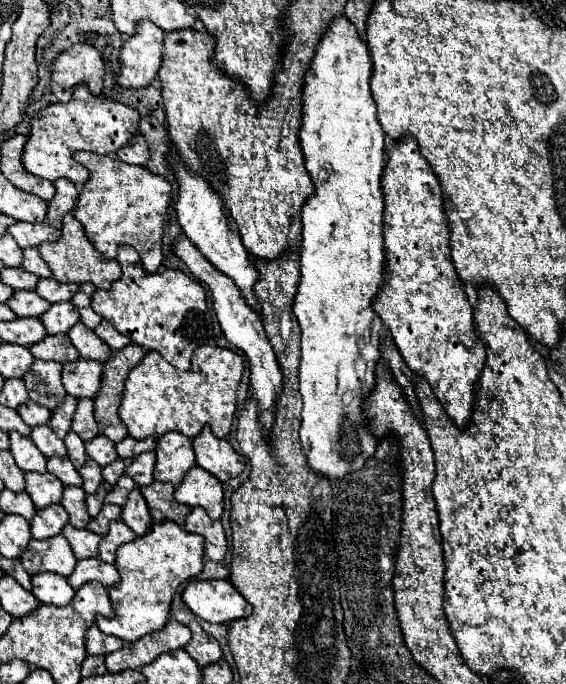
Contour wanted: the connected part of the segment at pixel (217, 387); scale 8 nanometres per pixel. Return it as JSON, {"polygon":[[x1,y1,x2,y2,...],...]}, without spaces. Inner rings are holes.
{"polygon":[[201,345,195,349,191,357,191,369,175,369,157,351,149,351,145,359,131,369,125,381,125,393,119,407,119,417,127,425,129,435,133,439,161,437,167,431,179,431,193,439,195,435,199,435,205,423,211,427,215,437,227,437,233,425,233,415,237,411,237,387,241,377,243,377,243,357,231,349]]}

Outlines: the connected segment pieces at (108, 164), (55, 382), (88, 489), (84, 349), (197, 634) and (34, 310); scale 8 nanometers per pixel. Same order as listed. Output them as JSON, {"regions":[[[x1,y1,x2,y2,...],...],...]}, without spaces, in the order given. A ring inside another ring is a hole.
{"regions":[[[75,151,73,157,85,165,91,173,89,181,83,185,83,191,79,193,79,201,75,207,75,217,81,221,81,225,85,227,85,235,87,239,95,245,97,251,101,251,107,259,115,259,117,255,117,247,119,245,131,245,137,249,137,253,141,255,141,265,145,267,147,273,155,273,163,261,163,231,165,225,169,223,169,205,171,205,171,183,161,177,151,173,147,167,141,165,129,165,123,163,115,157,105,157,105,155,97,155,91,151]],[[35,361,23,377,29,391,29,399,53,411,65,399,65,387,61,383,63,365,57,361]],[[91,459,79,469,79,475,83,477,83,491,85,493,95,493,97,487,101,485,101,481,103,481,101,467,95,461,91,461]],[[77,323,75,327,71,327,69,337,83,359,95,359,105,363,113,355,111,347,107,347,89,327,83,327,83,323]],[[191,621,189,629,193,633,193,639,191,639,191,643,185,645,185,651,199,663,199,667,217,663,223,655,217,639,213,639,209,633,205,633,197,621]],[[15,291,7,305,17,317,39,317,47,307,51,307,51,303,43,301,35,291]]]}

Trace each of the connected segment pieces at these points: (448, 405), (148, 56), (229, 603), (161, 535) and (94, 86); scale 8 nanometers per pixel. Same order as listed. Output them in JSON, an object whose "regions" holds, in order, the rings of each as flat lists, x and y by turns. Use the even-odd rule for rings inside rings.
{"regions":[[[413,137,399,139,387,149,389,163,383,171,383,195,385,195,385,249,387,249,387,279,375,297,375,313,389,327,393,341,403,355,405,363,419,377,427,379,433,393,445,407,447,415,459,429,465,429,473,413,475,385,485,367,485,343,475,335,473,307,467,301,463,283,451,263,451,237,449,219,443,207,441,183,431,171,427,159,421,157,417,141]],[[141,21,137,33,129,37,119,55,121,71,115,79,121,87,143,89,159,73,163,61,163,41,165,33,151,21]],[[225,579,191,581,183,591,183,601,199,619,209,623,231,623,253,611,251,603]],[[173,521,153,523,147,535,137,537,135,541,117,549,115,565,121,573,121,583,109,589,115,617,107,619,99,615,95,621,97,627,107,635,119,635,127,643,163,629,169,621,171,603,179,585,203,571,203,555,205,539,201,535,189,533]],[[73,45,63,51,63,55,55,59,51,71,51,91,61,103,71,99,77,83,87,83,95,95,101,95,103,91,105,63,101,53,91,45]]]}

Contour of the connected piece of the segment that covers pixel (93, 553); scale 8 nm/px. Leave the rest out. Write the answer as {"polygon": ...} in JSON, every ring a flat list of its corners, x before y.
{"polygon":[[67,523,63,527,63,535,67,537,71,549,75,551,77,559,89,559,89,557,97,557,99,553,99,543,101,543,101,535,95,535,87,529,77,529,71,527,71,523]]}

